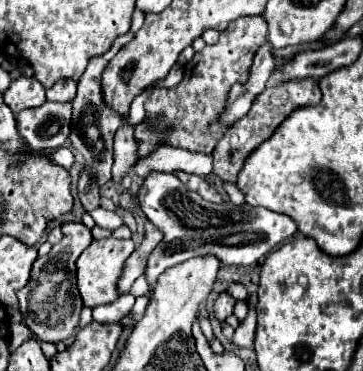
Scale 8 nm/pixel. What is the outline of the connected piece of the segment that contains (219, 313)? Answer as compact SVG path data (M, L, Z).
M221 293L215 301L215 317L219 321L225 321L225 317L233 313L233 305L235 305L235 299L229 293Z

